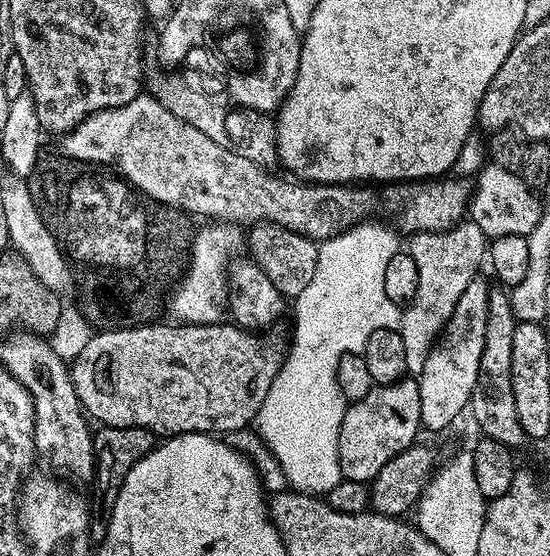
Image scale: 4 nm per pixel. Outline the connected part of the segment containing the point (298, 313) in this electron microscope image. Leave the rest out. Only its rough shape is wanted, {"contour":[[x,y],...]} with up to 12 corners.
{"contour":[[398,230],[319,243],[295,340],[253,420],[288,484],[330,496],[341,357],[399,330]]}

